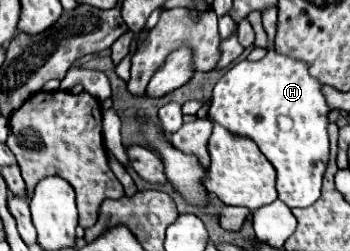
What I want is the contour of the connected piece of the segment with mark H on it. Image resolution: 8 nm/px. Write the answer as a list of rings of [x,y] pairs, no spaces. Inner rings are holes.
[[[268,51],[264,59],[252,63],[248,59],[236,63],[214,87],[210,119],[228,129],[230,133],[250,137],[264,157],[274,165],[278,173],[278,199],[282,199],[288,207],[308,207],[320,197],[322,175],[328,163],[328,115],[330,107],[324,101],[320,91],[320,83],[310,77],[308,67],[302,61],[290,59],[286,55],[278,55],[276,51]]]

